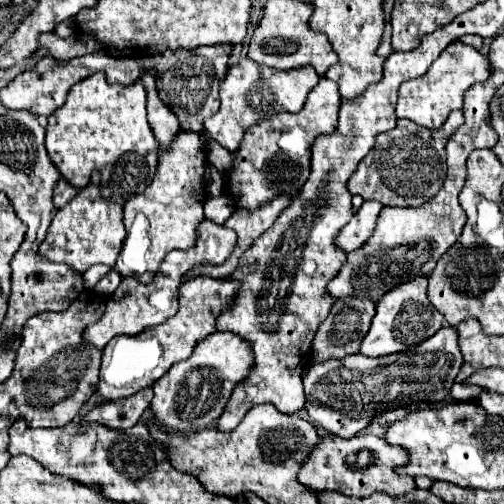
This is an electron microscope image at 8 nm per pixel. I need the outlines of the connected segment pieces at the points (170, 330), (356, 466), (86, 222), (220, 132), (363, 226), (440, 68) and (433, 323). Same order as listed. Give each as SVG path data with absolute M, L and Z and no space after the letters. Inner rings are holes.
M196 277L180 285L180 307L178 313L164 321L162 325L148 327L140 335L118 335L112 339L102 351L102 360L98 383L94 393L102 399L124 399L134 395L136 391L150 387L156 379L160 379L174 363L190 357L196 341L216 331L216 315L232 303L236 283L232 281L216 281L210 277Z
M326 435L320 439L310 459L304 461L304 467L300 469L298 477L302 485L312 487L316 491L338 491L338 493L352 495L352 497L388 493L394 497L394 495L406 495L416 489L416 483L412 477L406 477L406 475L402 477L402 475L396 475L394 471L395 467L402 467L408 461L408 451L404 447L390 445L382 437L358 435L352 439L340 439L334 435Z
M94 171L88 187L84 187L66 207L54 213L48 235L40 245L38 255L52 263L64 263L74 271L84 273L96 263L112 267L120 253L122 241L124 241L122 205L108 203L100 197L100 173Z
M242 59L232 65L226 77L220 81L220 109L210 119L204 121L206 131L222 147L234 153L248 127L256 125L262 119L268 119L280 111L298 113L306 101L306 95L318 83L316 71L312 67L298 67L292 71L272 71L270 67L260 67L250 59Z
M364 201L362 207L354 213L352 221L338 231L334 245L340 247L344 253L350 253L350 251L356 251L358 247L362 247L376 227L376 217L378 217L380 209L382 209L382 203Z
M452 41L422 77L410 79L400 85L396 115L400 119L410 119L426 129L438 129L444 125L444 119L450 115L450 111L462 109L464 91L474 83L488 79L488 75L490 75L490 65L480 51L476 51L466 43Z
M422 275L422 277L416 277L416 279L412 279L400 287L394 287L392 291L388 291L380 299L376 317L372 319L372 327L370 327L370 331L364 337L364 343L360 347L362 355L382 357L382 355L412 349L444 327L444 317L428 301L426 287L428 287L428 277Z

